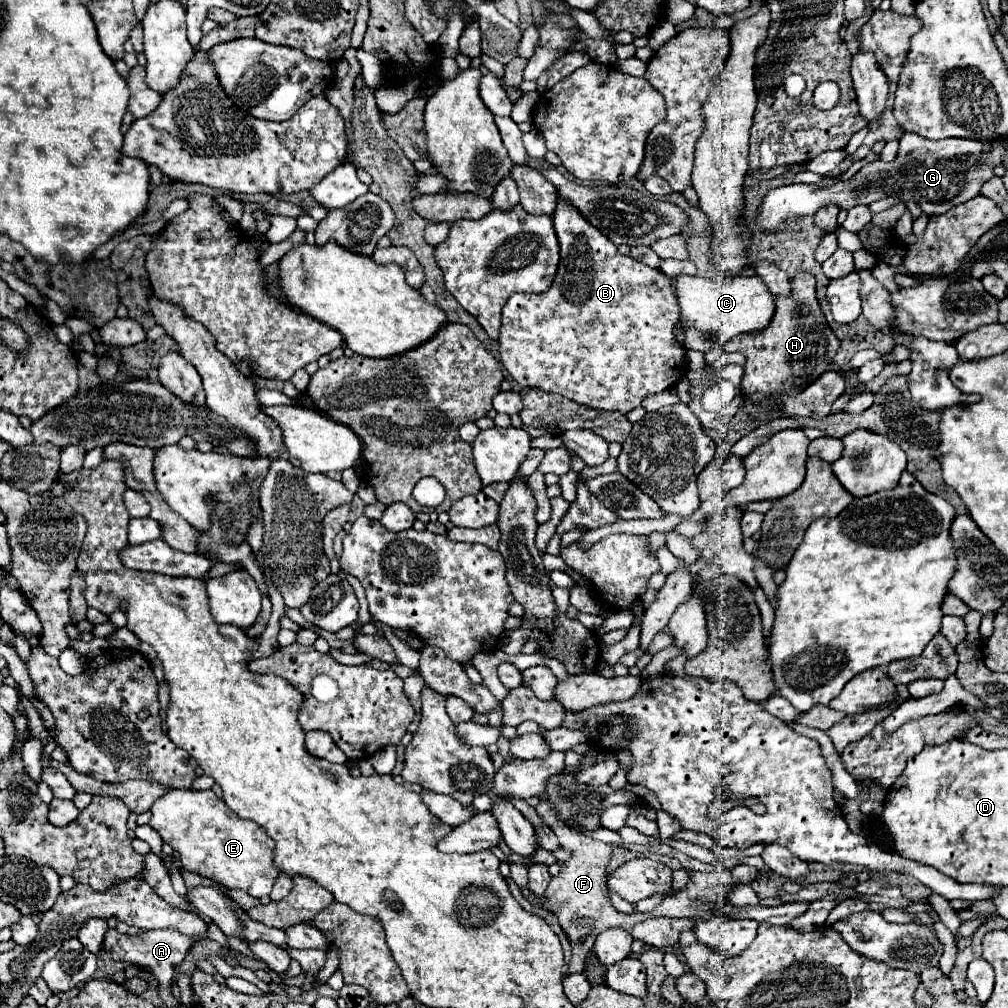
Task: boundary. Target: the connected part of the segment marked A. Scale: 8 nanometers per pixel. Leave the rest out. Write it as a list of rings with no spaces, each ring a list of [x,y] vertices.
[[[108,929],[104,937],[104,951],[114,959],[114,961],[128,961],[134,963],[146,971],[150,971],[160,983],[168,983],[176,971],[176,967],[184,961],[186,953],[192,949],[196,941],[192,937],[184,937],[182,933],[176,933],[174,929],[154,929],[154,931],[144,931],[140,935],[122,935],[116,929]]]

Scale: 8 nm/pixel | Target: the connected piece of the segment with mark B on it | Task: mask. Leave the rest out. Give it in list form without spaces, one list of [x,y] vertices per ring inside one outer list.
[[[558,201],[554,229],[560,245],[560,265],[554,283],[546,293],[516,293],[506,301],[498,337],[500,363],[520,387],[538,387],[598,411],[620,411],[628,415],[648,395],[676,387],[688,373],[686,349],[674,335],[676,323],[680,321],[676,293],[660,269],[620,255],[616,245],[566,201]]]

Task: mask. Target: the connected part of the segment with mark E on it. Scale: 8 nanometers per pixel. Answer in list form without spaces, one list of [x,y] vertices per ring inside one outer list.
[[[172,789],[154,801],[150,813],[150,827],[174,849],[184,871],[208,877],[232,889],[242,889],[258,899],[270,895],[280,873],[274,865],[274,841],[260,825],[232,813],[214,791]]]

